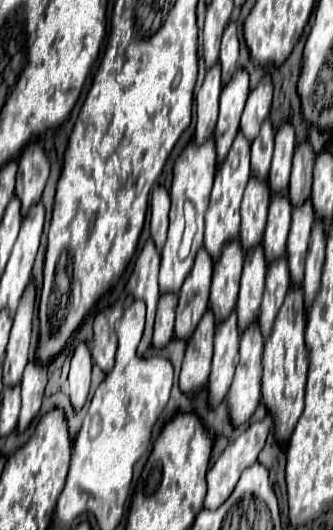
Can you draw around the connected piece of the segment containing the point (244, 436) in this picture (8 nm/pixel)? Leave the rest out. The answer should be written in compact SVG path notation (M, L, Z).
M266 416L262 422L250 424L234 442L226 446L222 456L208 470L208 494L204 508L214 510L226 502L232 494L240 474L258 460L258 454L266 442L268 430L272 428L272 418Z

